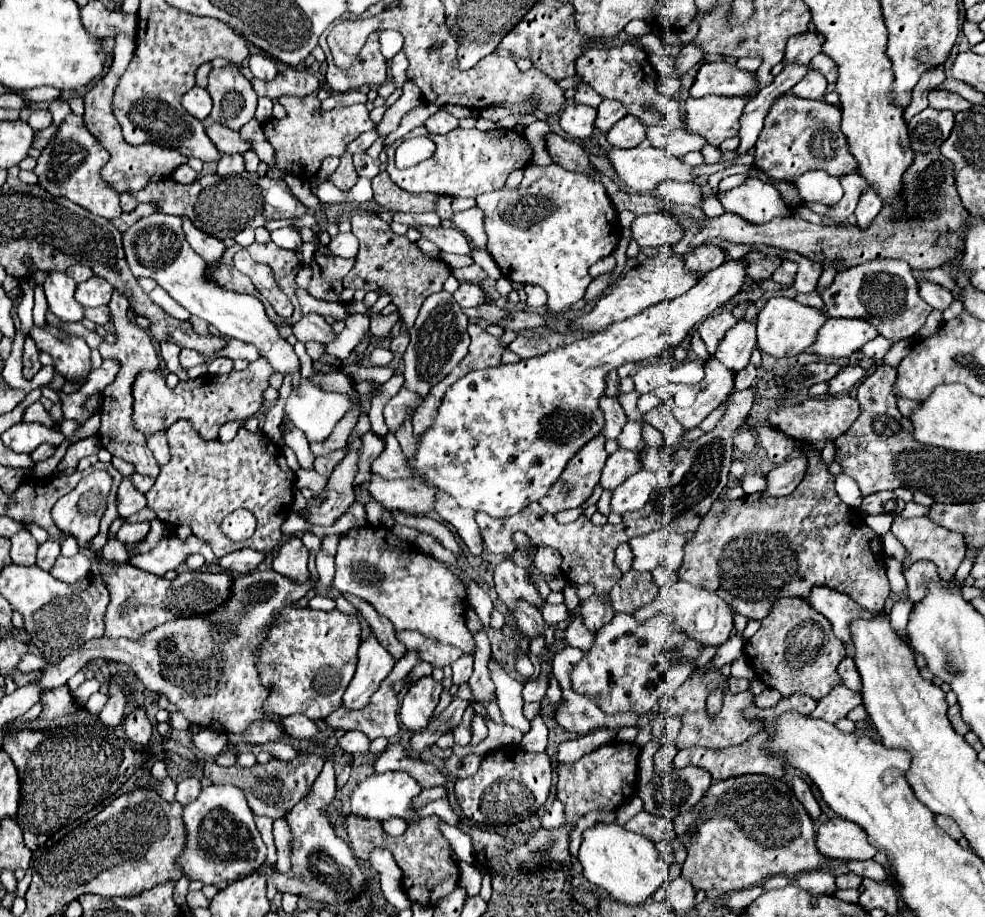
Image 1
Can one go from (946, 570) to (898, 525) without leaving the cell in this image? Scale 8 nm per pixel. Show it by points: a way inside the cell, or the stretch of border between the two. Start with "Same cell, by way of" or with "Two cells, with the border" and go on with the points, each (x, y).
Same cell, by way of (950, 565), (942, 549), (924, 532)

